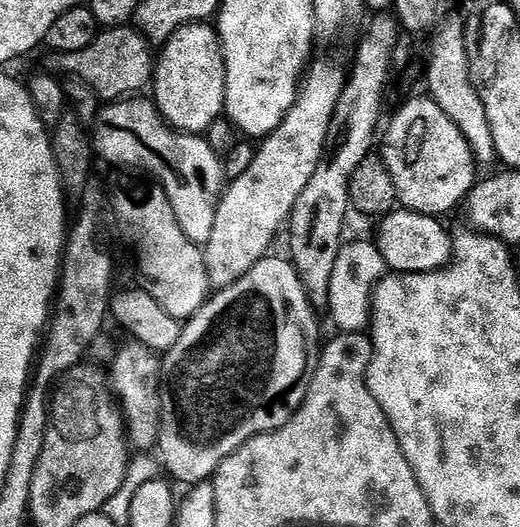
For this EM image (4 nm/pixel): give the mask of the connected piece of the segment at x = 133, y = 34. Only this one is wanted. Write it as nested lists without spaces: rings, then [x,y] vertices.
[[[131,25],[114,26],[97,34],[90,48],[82,52],[59,55],[58,62],[65,75],[81,78],[96,91],[96,97],[111,104],[139,95],[149,89],[154,78],[154,50],[139,29]]]

